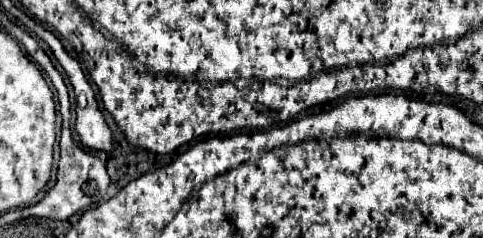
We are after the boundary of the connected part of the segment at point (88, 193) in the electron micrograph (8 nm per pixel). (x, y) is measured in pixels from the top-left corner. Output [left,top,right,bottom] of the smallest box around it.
[21,48,109,220]

